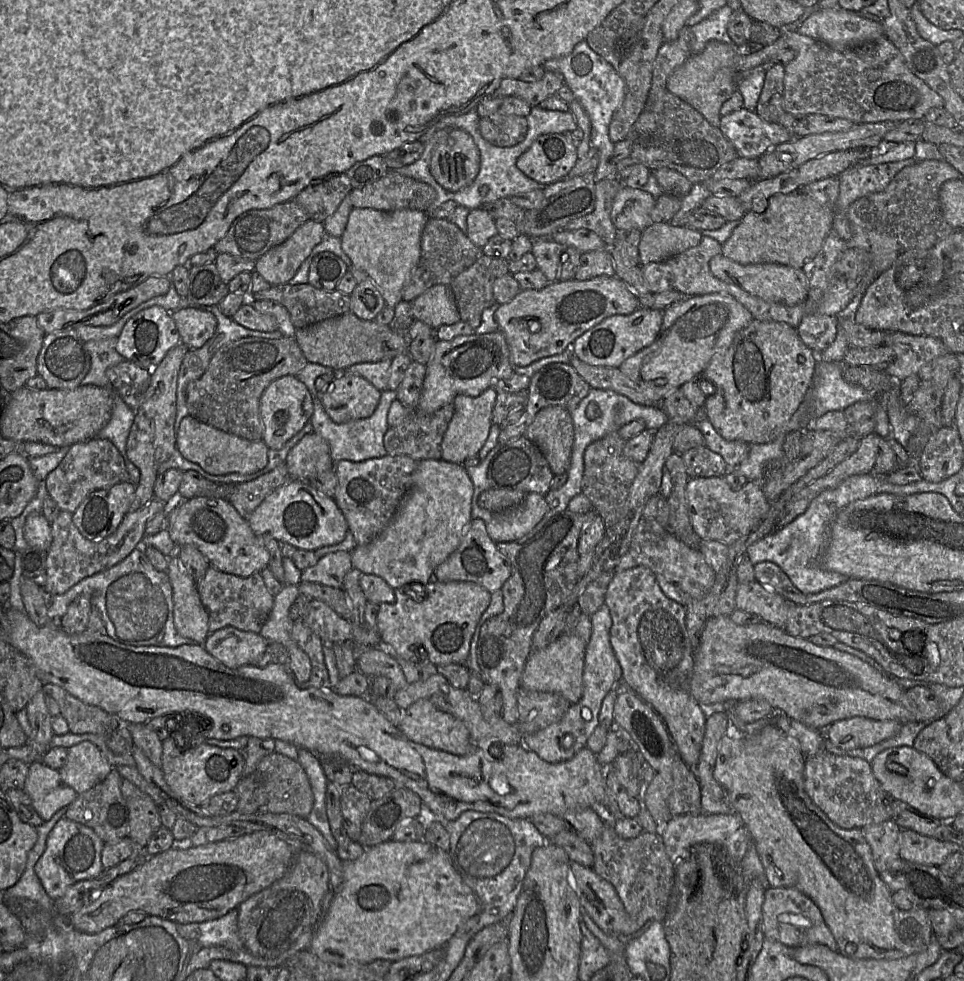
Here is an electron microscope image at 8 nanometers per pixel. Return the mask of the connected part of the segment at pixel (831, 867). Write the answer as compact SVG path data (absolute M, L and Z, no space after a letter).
M768 724L763 729L755 733L734 734L728 732L719 743L718 753L714 766L713 776L715 780L723 787L726 793L726 801L732 810L740 815L747 827L751 839L756 846L756 851L763 865L765 876L769 887L782 888L793 887L798 889L804 895L808 896L820 909L823 919L834 936L838 945L838 952L845 957L860 960L874 959L899 959L924 950L933 938L932 926L928 917L928 909L914 906L910 910L898 909L893 901L893 892L881 879L881 876L875 869L872 851L865 840L860 829L842 829L834 824L809 798L804 789L804 764L805 757L801 751L800 745L794 738L782 732L774 724Z

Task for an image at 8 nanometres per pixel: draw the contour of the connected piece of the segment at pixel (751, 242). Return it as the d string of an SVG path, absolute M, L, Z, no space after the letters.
M800 191L776 194L767 201L763 212L744 214L731 236L722 244L721 254L742 265L773 263L802 268L814 258L831 232L833 209Z

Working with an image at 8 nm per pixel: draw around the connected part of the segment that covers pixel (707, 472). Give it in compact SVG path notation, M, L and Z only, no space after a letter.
M706 446L692 448L681 454L690 478L724 477L727 465L722 456Z

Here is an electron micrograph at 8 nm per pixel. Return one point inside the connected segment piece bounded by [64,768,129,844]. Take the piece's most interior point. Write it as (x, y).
(102, 808)

